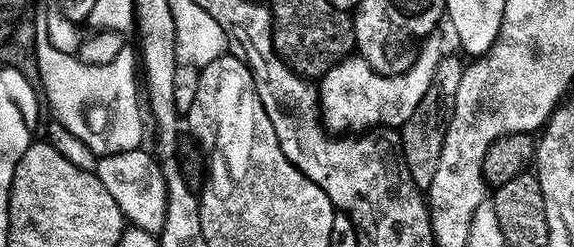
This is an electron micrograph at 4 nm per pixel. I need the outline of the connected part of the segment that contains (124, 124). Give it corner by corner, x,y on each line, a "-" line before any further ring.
46,21
39,24
35,43
39,71
43,74
43,90
55,109
57,121
69,128
69,132
73,132
73,136
77,136
77,140
86,144
96,156
124,154
140,149
144,145
143,114
139,111
141,86
137,81
136,59
124,57
106,65
104,70
83,70
83,66
75,66
71,58
55,54
49,40
50,26

